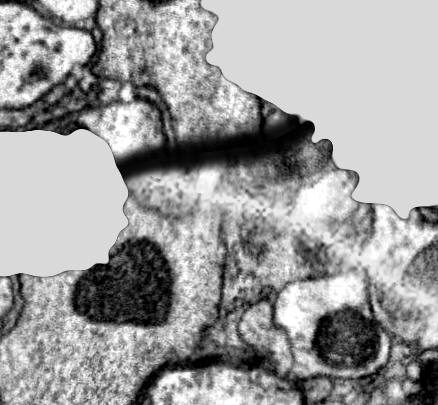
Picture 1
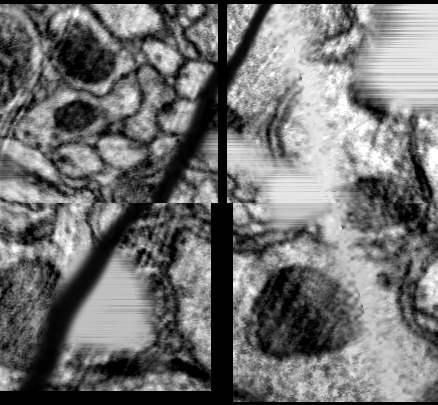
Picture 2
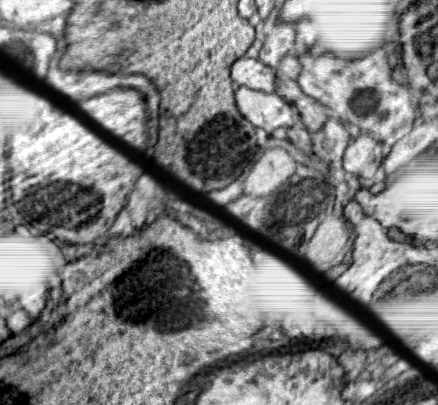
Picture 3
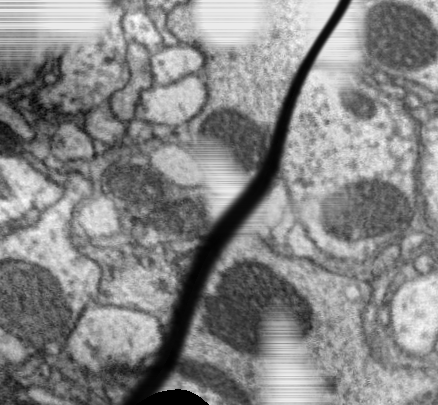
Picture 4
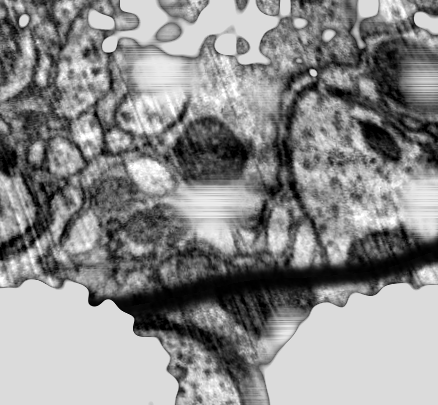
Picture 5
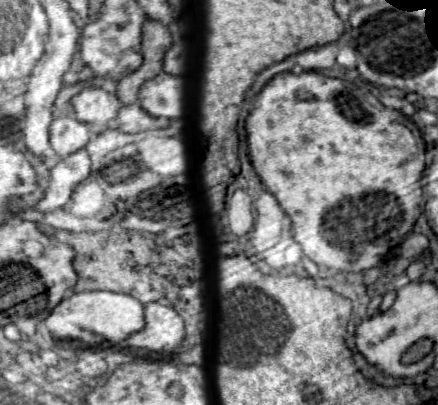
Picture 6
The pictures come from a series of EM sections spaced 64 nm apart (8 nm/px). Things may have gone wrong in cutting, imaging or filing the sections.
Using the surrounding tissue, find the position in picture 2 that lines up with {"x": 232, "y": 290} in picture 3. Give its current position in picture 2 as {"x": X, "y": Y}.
{"x": 196, "y": 293}

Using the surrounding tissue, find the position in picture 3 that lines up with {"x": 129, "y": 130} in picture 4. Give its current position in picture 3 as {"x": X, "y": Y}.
{"x": 314, "y": 138}

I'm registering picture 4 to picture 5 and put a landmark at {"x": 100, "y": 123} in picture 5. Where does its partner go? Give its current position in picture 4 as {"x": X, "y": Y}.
{"x": 112, "y": 112}

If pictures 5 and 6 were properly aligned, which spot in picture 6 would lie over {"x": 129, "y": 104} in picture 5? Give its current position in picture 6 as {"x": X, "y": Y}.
{"x": 166, "y": 84}

